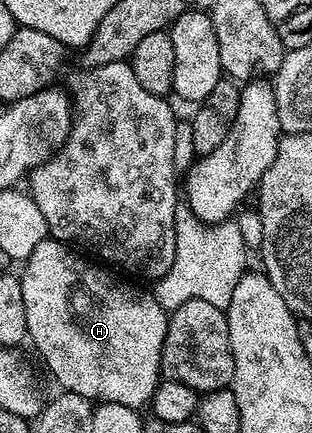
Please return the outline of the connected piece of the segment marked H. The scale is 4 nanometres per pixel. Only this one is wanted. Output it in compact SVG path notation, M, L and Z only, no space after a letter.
M47 237L36 245L19 272L22 281L22 301L26 305L28 339L36 346L48 371L61 383L61 388L97 404L117 403L127 407L144 409L152 402L154 389L162 378L160 374L160 350L166 341L169 312L158 305L151 290L131 287L111 275L113 272L80 257L67 244Z

